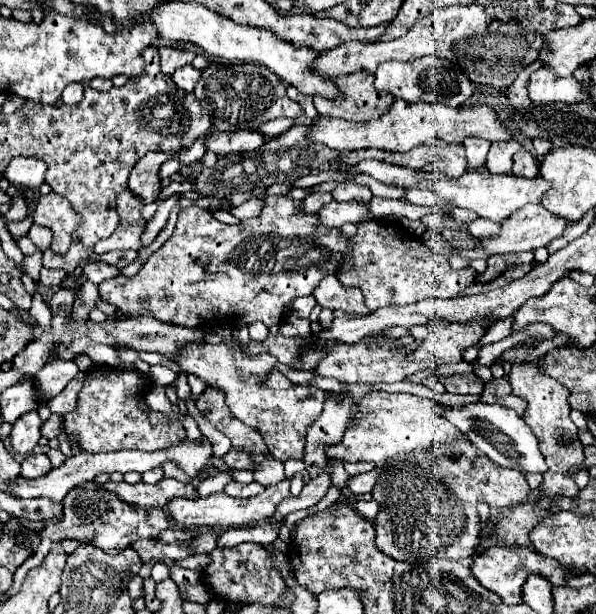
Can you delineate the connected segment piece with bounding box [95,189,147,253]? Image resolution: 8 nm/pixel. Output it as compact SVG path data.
M125 189L117 195L115 207L117 207L117 213L121 217L117 233L113 233L113 237L109 237L105 241L99 241L95 245L95 253L107 253L107 251L115 251L115 249L139 251L143 247L141 235L145 231L147 221L143 219L141 211L143 211L145 203L135 193Z

